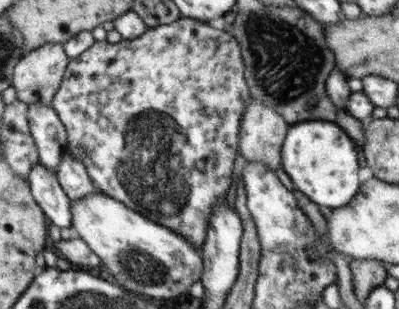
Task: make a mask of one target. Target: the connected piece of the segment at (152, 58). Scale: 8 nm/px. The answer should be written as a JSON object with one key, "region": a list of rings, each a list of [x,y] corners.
{"region":[[[182,17],[167,25],[147,28],[144,34],[138,38],[122,39],[116,44],[102,41],[95,43],[85,50],[80,56],[69,61],[64,73],[61,85],[52,99],[52,108],[57,112],[59,119],[65,126],[69,146],[79,146],[86,150],[83,160],[88,176],[100,193],[115,198],[126,207],[131,208],[137,214],[160,226],[168,226],[168,229],[184,235],[196,249],[203,249],[208,221],[212,215],[212,207],[216,203],[225,200],[230,183],[232,182],[232,170],[234,160],[239,154],[239,121],[244,114],[245,107],[249,105],[251,98],[245,79],[245,64],[239,42],[228,30],[213,28],[206,22],[200,22],[193,18]]]}

